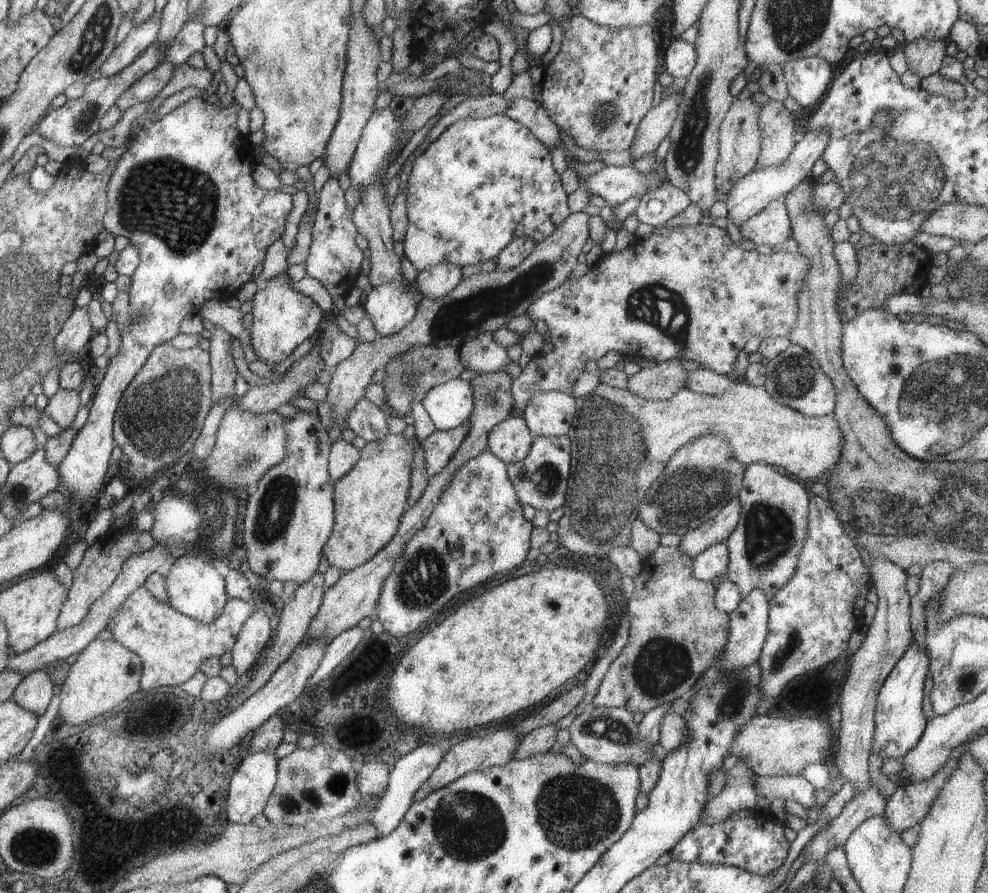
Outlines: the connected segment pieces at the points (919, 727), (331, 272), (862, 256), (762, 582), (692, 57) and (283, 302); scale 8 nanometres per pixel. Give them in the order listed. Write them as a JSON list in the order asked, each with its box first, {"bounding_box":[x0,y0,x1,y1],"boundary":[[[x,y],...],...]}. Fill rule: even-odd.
[{"bounding_box":[872,639,931,760],"boundary":[[[916,639],[900,658],[894,670],[883,682],[877,694],[874,716],[874,736],[872,754],[875,753],[884,760],[889,758],[902,760],[903,756],[923,738],[927,728],[927,717],[922,708],[924,700],[923,684],[931,670],[931,657],[916,644]]]},{"bounding_box":[303,178,364,298],"boundary":[[[329,178],[318,193],[318,203],[314,226],[312,226],[312,242],[309,255],[303,263],[306,275],[319,280],[332,298],[346,297],[354,287],[360,275],[360,265],[364,262],[363,250],[356,244],[358,230],[350,216],[346,195],[337,178]]]},{"bounding_box":[838,243,931,324],"boundary":[[[912,243],[896,244],[894,246],[873,244],[857,250],[857,260],[860,270],[854,278],[852,286],[840,296],[838,300],[839,316],[843,324],[855,316],[870,309],[884,309],[888,298],[894,294],[919,294],[928,285],[928,271],[930,270],[931,255]]]},{"bounding_box":[724,463,811,598],"boundary":[[[754,463],[746,466],[743,487],[740,489],[740,518],[736,528],[725,540],[728,547],[729,562],[724,578],[738,586],[741,598],[746,598],[755,590],[762,590],[766,598],[774,598],[774,594],[791,582],[792,576],[799,570],[800,554],[807,543],[811,522],[811,495],[802,482],[796,482],[775,470],[774,466]]]},{"bounding_box":[664,38,697,78],"boundary":[[[677,38],[664,51],[664,70],[674,78],[688,77],[697,62],[697,52],[693,44]]]},{"bounding_box":[249,272,324,364],"boundary":[[[286,272],[268,280],[264,289],[258,290],[252,301],[253,322],[249,333],[252,338],[252,346],[256,356],[262,363],[276,364],[288,358],[296,346],[300,346],[310,334],[314,334],[320,328],[320,322],[324,318],[321,305],[316,304],[312,297],[302,296],[300,291],[288,284]]]}]

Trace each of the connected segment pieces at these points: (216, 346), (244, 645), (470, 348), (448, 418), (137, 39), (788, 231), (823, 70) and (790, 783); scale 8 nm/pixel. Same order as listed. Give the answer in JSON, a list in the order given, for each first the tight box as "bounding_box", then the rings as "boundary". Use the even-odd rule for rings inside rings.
[{"bounding_box":[210,326,238,404],"boundary":[[[215,326],[211,330],[210,352],[211,352],[211,368],[214,370],[213,378],[211,379],[211,385],[214,389],[212,391],[212,400],[218,404],[218,400],[222,398],[228,398],[228,396],[235,396],[234,382],[236,382],[236,376],[238,376],[238,369],[234,363],[234,356],[232,356],[232,335],[228,334],[227,330],[222,330]]]},{"bounding_box":[232,609,272,676],"boundary":[[[256,609],[251,618],[244,621],[243,631],[232,647],[232,664],[239,676],[246,674],[250,666],[256,662],[262,648],[268,644],[272,636],[272,626],[263,609]]]},{"bounding_box":[458,332,510,374],"boundary":[[[493,332],[480,333],[458,349],[460,360],[468,370],[486,374],[503,370],[510,363],[506,348],[493,340]]]},{"bounding_box":[421,377,474,431],"boundary":[[[461,377],[449,380],[427,392],[421,401],[436,430],[447,431],[462,426],[474,410],[474,390]]]},{"bounding_box":[97,11,162,78],"boundary":[[[162,11],[153,13],[142,24],[134,25],[119,47],[106,58],[106,62],[99,68],[97,76],[106,78],[114,76],[132,64],[135,58],[138,58],[147,47],[158,40],[160,26],[162,26]]]},{"bounding_box":[739,198,794,249],"boundary":[[[783,198],[773,200],[756,216],[746,220],[739,230],[745,241],[768,244],[774,249],[783,248],[794,233],[786,201]]]},{"bounding_box":[783,57,832,108],"boundary":[[[823,57],[789,60],[783,68],[789,97],[802,108],[818,106],[832,84],[832,68]]]},{"bounding_box":[755,775,816,809],"boundary":[[[802,775],[756,776],[755,787],[765,808],[778,798],[799,802],[808,809],[816,806],[816,789]]]}]

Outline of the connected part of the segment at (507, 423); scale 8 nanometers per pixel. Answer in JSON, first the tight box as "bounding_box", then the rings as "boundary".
{"bounding_box":[488,416,534,464],"boundary":[[[509,416],[488,435],[488,450],[512,464],[527,458],[532,442],[534,435],[524,417]]]}

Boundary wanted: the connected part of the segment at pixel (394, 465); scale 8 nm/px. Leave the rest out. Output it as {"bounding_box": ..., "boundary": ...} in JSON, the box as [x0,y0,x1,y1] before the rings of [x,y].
{"bounding_box":[323,434,421,572],"boundary":[[[389,434],[384,440],[369,442],[360,449],[360,460],[354,468],[345,474],[335,484],[335,526],[331,532],[331,540],[323,548],[324,558],[330,567],[336,567],[343,572],[350,572],[367,563],[374,555],[378,555],[396,532],[403,515],[410,510],[411,472],[414,467],[415,450],[421,446],[420,441],[408,440],[404,434]]]}

